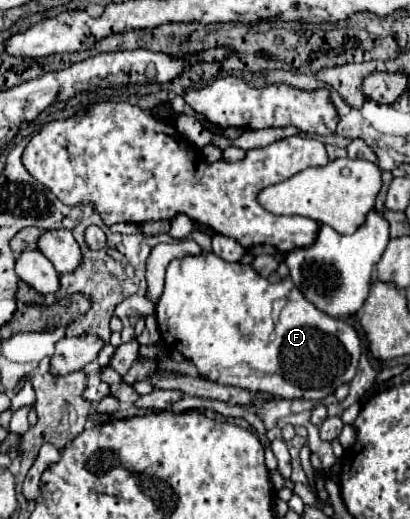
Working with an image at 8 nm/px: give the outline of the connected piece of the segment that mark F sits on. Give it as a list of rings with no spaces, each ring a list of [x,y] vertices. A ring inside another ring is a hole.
[[[216,254],[186,256],[172,260],[166,270],[164,294],[156,304],[156,318],[164,342],[188,360],[192,360],[198,372],[220,384],[246,388],[250,392],[266,392],[276,398],[286,400],[322,400],[332,394],[340,384],[350,382],[358,368],[358,358],[362,350],[360,336],[354,326],[330,318],[300,292],[292,290],[294,282],[290,276],[272,284],[266,278],[258,276],[252,266],[236,262],[224,262]],[[286,298],[288,304],[282,308],[278,324],[272,320],[272,302]]]

